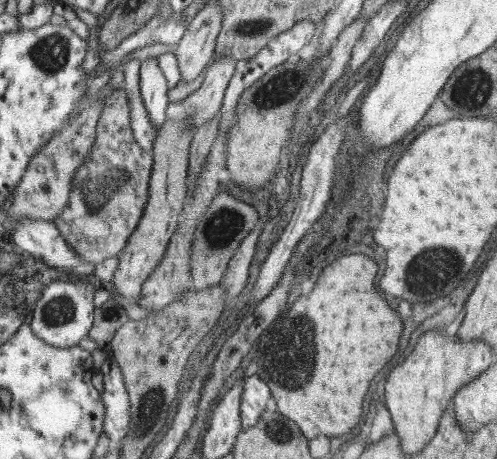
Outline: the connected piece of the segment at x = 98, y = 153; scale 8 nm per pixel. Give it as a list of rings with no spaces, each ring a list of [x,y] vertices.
[[[118,95],[110,103],[106,117],[98,124],[96,144],[73,178],[70,203],[56,221],[78,257],[94,264],[120,255],[138,229],[149,201],[155,156],[144,150],[134,136],[130,109],[128,95]]]

